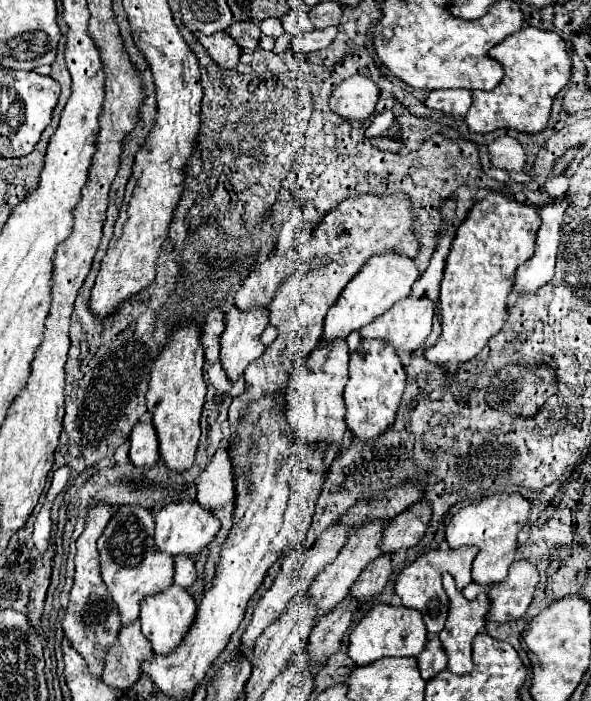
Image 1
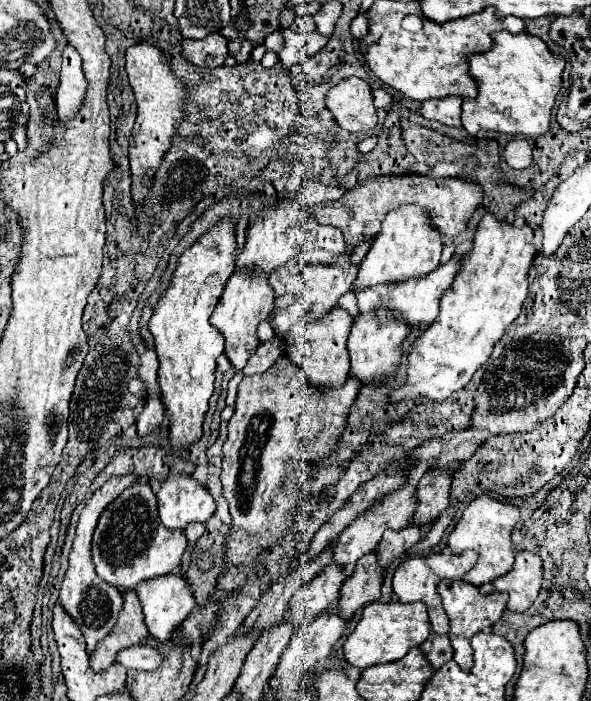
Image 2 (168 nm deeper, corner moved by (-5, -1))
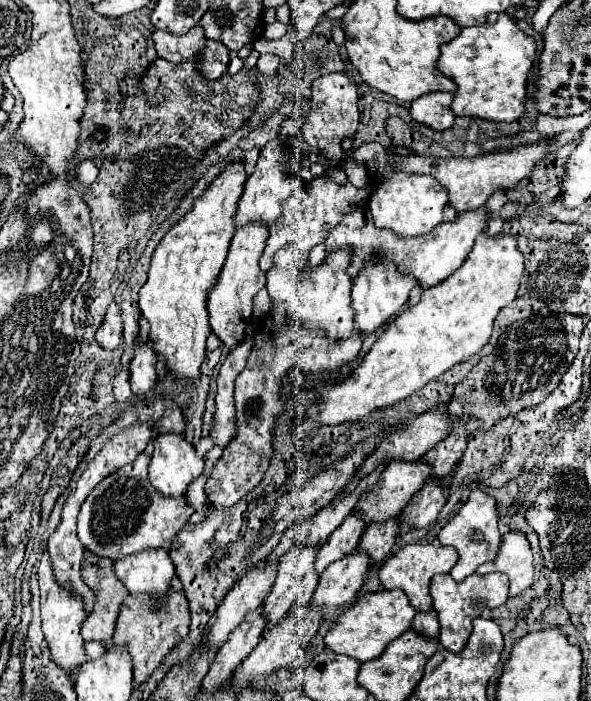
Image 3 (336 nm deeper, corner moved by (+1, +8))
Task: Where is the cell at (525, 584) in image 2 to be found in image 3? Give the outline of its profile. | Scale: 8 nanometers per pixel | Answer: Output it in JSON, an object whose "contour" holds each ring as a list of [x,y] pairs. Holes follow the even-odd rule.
{"contour":[[[508,532],[502,536],[502,546],[494,560],[494,570],[508,576],[510,596],[518,596],[532,586],[532,550],[522,532]]]}

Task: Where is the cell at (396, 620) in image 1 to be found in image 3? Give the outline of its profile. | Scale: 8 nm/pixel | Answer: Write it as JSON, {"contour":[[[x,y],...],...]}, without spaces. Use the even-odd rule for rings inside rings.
{"contour":[[[380,590],[380,592],[364,594],[352,604],[348,612],[344,612],[338,618],[336,626],[326,634],[324,642],[330,650],[338,654],[346,654],[360,662],[368,662],[378,658],[394,638],[408,632],[412,628],[414,616],[416,610],[410,606],[408,596],[402,590]]]}

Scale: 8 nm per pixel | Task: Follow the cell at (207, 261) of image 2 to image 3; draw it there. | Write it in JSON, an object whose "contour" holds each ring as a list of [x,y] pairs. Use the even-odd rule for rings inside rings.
{"contour":[[[236,162],[230,164],[210,186],[208,190],[194,200],[192,210],[174,226],[166,232],[162,242],[156,246],[154,256],[152,256],[152,266],[148,272],[148,282],[140,288],[140,312],[150,324],[150,342],[154,342],[154,352],[158,352],[164,362],[166,370],[178,378],[178,380],[198,380],[200,376],[200,366],[202,360],[206,358],[206,338],[212,332],[210,322],[208,322],[208,310],[206,310],[206,300],[210,294],[210,288],[214,288],[218,280],[218,272],[222,270],[222,264],[226,260],[226,252],[230,248],[230,240],[236,232],[234,228],[234,214],[238,200],[242,196],[246,182],[246,172],[244,164]]]}

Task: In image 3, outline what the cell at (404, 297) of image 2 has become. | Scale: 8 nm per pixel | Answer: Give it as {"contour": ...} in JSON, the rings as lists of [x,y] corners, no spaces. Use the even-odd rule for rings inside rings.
{"contour":[[[362,206],[356,212],[344,216],[342,222],[334,230],[330,230],[324,246],[326,246],[328,254],[336,252],[338,248],[350,248],[352,262],[346,272],[352,280],[356,280],[358,274],[362,272],[362,268],[368,266],[372,260],[388,258],[392,264],[396,264],[396,268],[402,274],[410,274],[414,278],[414,282],[426,290],[426,288],[432,288],[434,284],[442,284],[442,280],[446,280],[446,276],[450,276],[464,264],[470,248],[474,246],[474,240],[486,228],[486,222],[488,222],[486,214],[488,214],[486,208],[468,210],[468,212],[458,214],[454,222],[438,224],[438,228],[426,236],[402,240],[400,236],[394,236],[394,232],[390,232],[390,230],[378,230],[372,222],[368,206]]]}

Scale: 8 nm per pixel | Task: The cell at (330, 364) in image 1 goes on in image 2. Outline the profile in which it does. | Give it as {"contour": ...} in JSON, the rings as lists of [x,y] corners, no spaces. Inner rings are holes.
{"contour":[[[332,307],[324,317],[302,321],[292,327],[288,357],[304,369],[308,381],[316,381],[316,385],[344,385],[344,377],[348,377],[348,371],[350,371],[346,339],[348,339],[352,321],[354,319],[346,309]]]}

